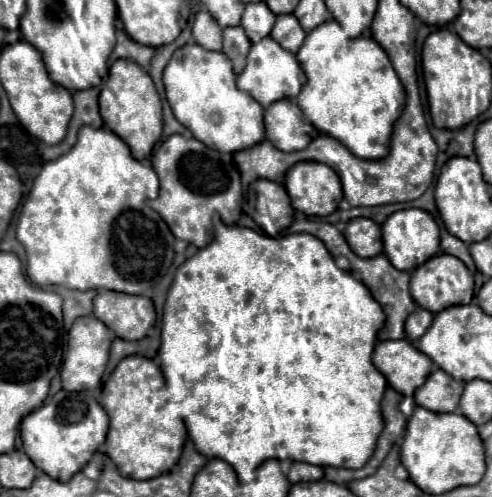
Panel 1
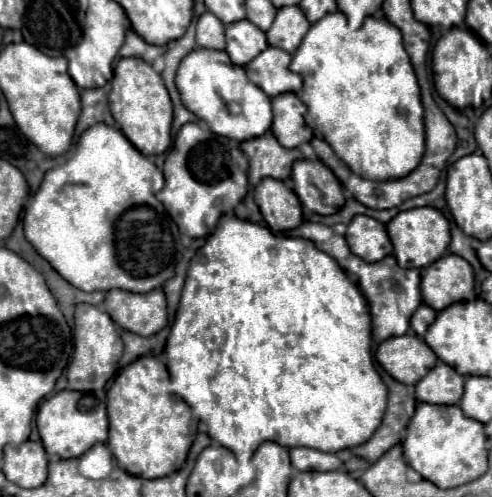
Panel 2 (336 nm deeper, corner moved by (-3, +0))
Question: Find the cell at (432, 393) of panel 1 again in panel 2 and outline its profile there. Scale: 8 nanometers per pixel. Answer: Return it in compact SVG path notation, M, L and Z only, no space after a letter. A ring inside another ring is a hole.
M437 363L417 385L415 397L417 401L437 403L437 405L457 405L463 397L465 377L455 373L445 363Z

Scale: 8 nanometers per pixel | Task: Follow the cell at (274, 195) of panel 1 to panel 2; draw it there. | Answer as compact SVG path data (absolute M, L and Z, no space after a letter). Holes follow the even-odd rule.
M263 179L255 187L255 203L271 231L295 229L301 223L301 203L297 195L279 179Z

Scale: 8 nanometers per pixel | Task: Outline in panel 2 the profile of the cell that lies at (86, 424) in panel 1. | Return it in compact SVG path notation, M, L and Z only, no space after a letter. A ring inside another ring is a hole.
M59 391L39 405L37 429L41 435L41 443L49 455L57 455L59 459L79 457L95 443L107 443L109 423L105 403L91 393Z

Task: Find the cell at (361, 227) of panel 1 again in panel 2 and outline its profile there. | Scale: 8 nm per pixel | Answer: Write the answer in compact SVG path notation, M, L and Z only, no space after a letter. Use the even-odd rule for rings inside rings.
M367 215L353 217L347 225L345 237L351 251L365 261L381 261L393 253L385 225Z

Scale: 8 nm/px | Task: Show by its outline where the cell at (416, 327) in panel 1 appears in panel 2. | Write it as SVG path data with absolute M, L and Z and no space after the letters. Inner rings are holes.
M421 305L421 307L413 313L413 317L411 317L411 331L413 331L415 335L423 337L425 331L427 331L427 327L435 321L435 317L437 317L437 311L435 311L435 309L431 309L429 305Z

